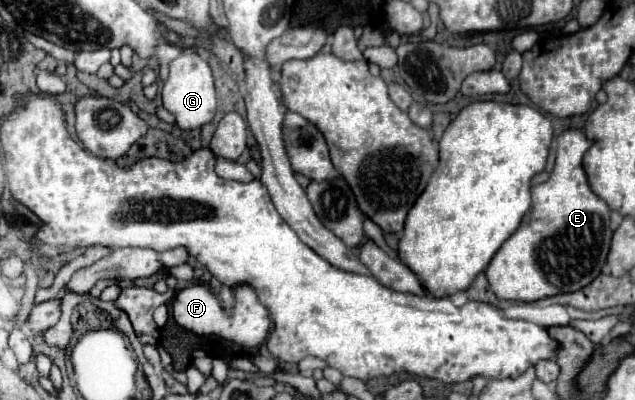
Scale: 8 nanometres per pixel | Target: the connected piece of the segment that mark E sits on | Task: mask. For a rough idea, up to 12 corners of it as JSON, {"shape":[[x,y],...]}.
{"shape":[[580,130],[484,272],[536,302],[602,272],[610,208],[590,190]]}

